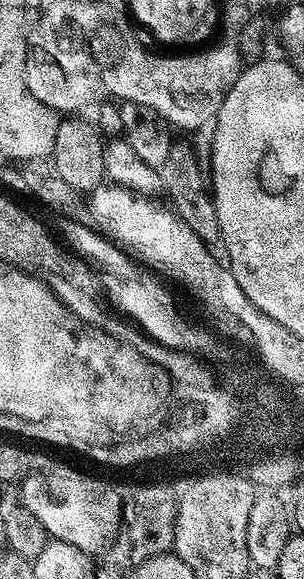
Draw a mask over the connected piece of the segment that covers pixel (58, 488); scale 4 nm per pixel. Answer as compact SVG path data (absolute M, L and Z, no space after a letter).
M61 466L28 475L20 483L19 501L43 524L50 539L58 538L67 544L75 544L79 552L94 556L106 554L115 544L115 536L121 527L121 504L114 490L109 490L93 479L92 473Z

